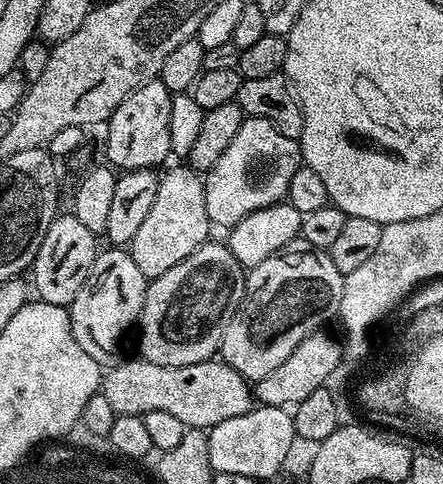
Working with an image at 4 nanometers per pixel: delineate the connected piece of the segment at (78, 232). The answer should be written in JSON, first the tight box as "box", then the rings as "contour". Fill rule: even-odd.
{"box":[30,214,98,308],"contour":[[[57,214],[50,229],[46,229],[46,237],[42,237],[42,245],[30,268],[35,294],[36,291],[40,294],[37,295],[39,302],[66,308],[72,304],[96,260],[98,254],[96,243],[98,243],[97,235],[90,233],[90,229],[86,229],[86,225],[82,225],[82,221],[78,221],[76,215]]]}

